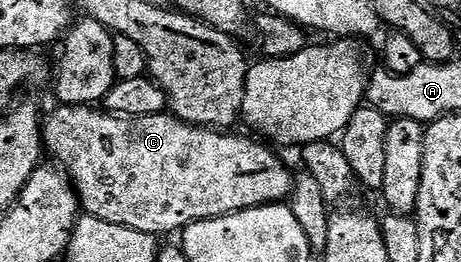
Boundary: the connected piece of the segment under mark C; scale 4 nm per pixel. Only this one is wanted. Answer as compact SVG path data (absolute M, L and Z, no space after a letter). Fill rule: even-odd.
M58 107L44 121L44 149L59 157L68 170L81 208L89 216L99 217L120 227L132 227L141 233L174 233L197 221L239 213L257 205L273 205L289 198L294 177L273 153L246 137L230 137L229 132L187 125L173 115L154 113L151 117L115 117L94 107Z

